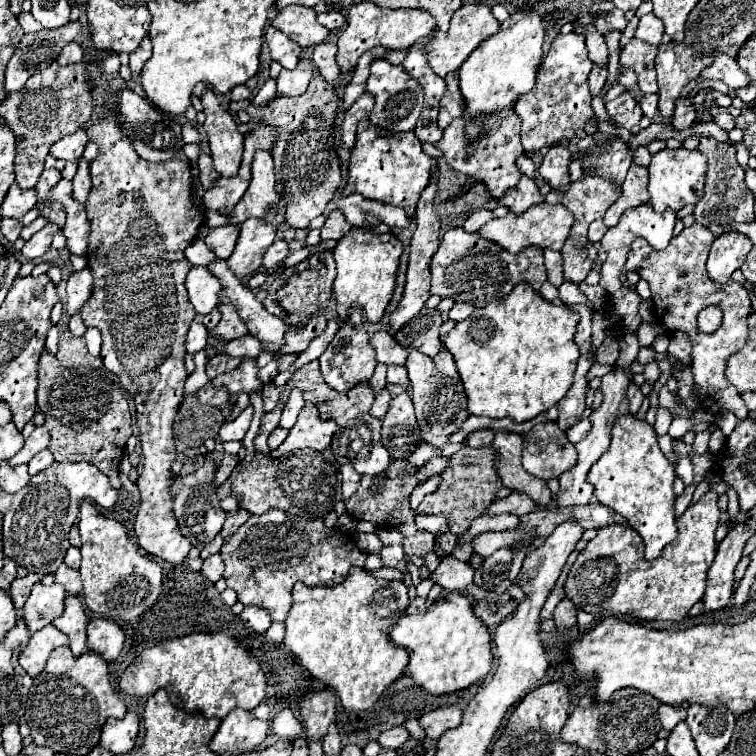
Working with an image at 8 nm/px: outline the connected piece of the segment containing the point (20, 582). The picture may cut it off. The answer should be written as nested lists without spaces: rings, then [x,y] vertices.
[[[26,574],[24,578],[16,578],[16,580],[10,584],[10,596],[12,596],[14,606],[16,606],[18,610],[26,604],[32,586],[34,586],[38,580],[40,580],[40,576],[36,576],[36,574]]]

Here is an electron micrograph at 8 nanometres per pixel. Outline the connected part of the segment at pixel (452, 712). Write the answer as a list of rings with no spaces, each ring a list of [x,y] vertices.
[[[440,706],[432,712],[420,716],[420,726],[424,728],[428,738],[438,740],[446,730],[456,728],[462,722],[462,710],[458,706]]]

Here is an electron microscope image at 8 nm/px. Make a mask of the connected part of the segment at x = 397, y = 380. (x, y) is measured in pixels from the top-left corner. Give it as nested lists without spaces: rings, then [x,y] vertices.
[[[390,364],[390,366],[388,366],[388,384],[408,386],[410,380],[408,380],[406,368],[404,368],[404,366],[396,366],[396,364]]]

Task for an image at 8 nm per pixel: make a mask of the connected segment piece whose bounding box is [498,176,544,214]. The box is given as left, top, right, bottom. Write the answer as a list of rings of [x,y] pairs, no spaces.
[[[522,176],[520,182],[514,188],[510,188],[504,198],[498,200],[498,204],[508,206],[510,212],[514,212],[514,214],[522,214],[530,206],[540,204],[540,202],[544,202],[544,196],[540,194],[536,182],[532,178],[528,178],[528,176]]]

